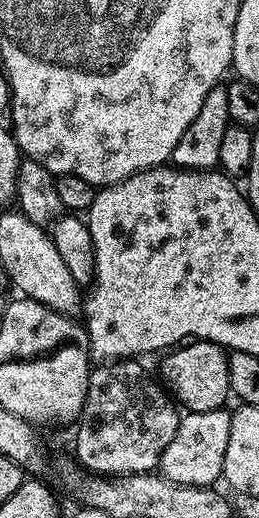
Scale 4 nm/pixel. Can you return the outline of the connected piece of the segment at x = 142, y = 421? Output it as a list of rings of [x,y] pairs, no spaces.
[[[122,360],[117,364],[95,365],[90,371],[84,408],[76,419],[78,435],[74,438],[74,450],[78,453],[77,461],[106,476],[153,471],[161,461],[162,450],[168,448],[172,436],[176,436],[180,410],[175,399],[169,393],[166,395],[134,364]]]

